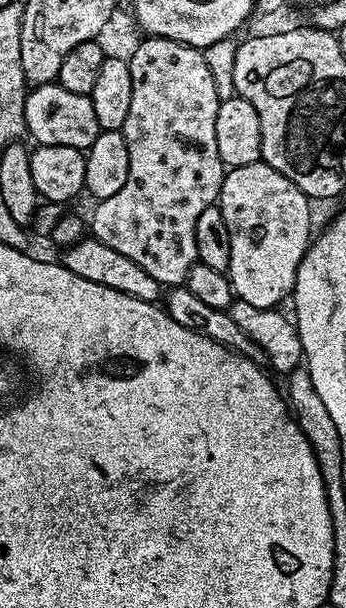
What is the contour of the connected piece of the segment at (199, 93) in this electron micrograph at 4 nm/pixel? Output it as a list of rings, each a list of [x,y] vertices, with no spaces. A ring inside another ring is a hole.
[[[143,37],[135,55],[129,60],[130,71],[132,72],[132,105],[128,108],[128,120],[122,125],[122,135],[128,144],[128,180],[124,180],[124,188],[116,192],[116,196],[108,196],[97,203],[94,210],[94,219],[91,217],[88,222],[93,237],[98,238],[108,248],[116,248],[123,256],[128,256],[132,264],[140,264],[148,276],[152,276],[163,287],[181,286],[186,281],[188,272],[198,261],[196,252],[196,220],[200,220],[200,212],[204,208],[215,205],[218,194],[222,191],[222,176],[224,167],[220,160],[220,148],[216,148],[216,112],[220,101],[216,92],[216,84],[212,80],[212,72],[208,72],[206,55],[201,49],[189,46],[186,43],[178,43],[176,40],[160,37]]]

